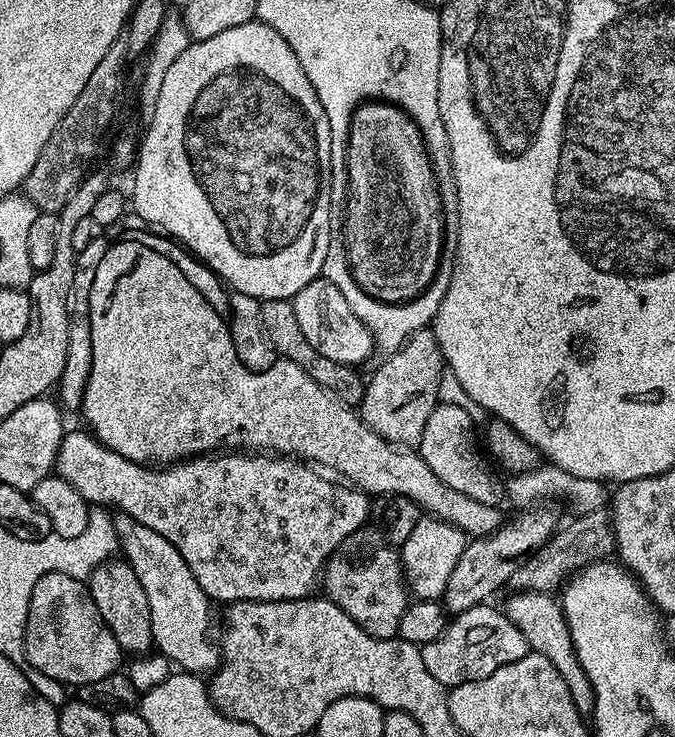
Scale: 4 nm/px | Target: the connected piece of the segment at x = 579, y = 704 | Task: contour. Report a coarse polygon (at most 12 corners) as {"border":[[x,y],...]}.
{"border":[[513,591],[502,610],[531,651],[554,662],[581,714],[594,690],[559,599]]}

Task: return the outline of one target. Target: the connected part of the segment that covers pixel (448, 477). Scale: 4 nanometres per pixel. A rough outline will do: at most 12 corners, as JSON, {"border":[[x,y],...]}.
{"border":[[436,405],[420,457],[446,486],[478,502],[505,503],[477,425]]}

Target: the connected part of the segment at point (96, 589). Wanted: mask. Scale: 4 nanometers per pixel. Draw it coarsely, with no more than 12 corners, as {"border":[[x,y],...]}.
{"border":[[123,558],[86,580],[121,653],[153,651],[150,602]]}

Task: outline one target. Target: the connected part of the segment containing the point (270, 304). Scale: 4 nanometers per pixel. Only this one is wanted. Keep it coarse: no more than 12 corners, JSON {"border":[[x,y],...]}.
{"border":[[292,300],[263,301],[261,324],[277,357],[302,366],[350,409],[364,397],[353,365],[318,354]]}

